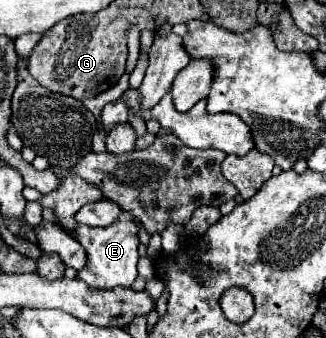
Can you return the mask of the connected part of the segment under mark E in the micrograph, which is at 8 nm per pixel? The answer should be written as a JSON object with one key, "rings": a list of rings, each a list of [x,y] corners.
{"rings":[[[122,213],[112,225],[108,227],[90,227],[90,225],[78,225],[76,227],[76,239],[86,251],[86,265],[78,271],[78,279],[90,285],[90,289],[114,289],[114,287],[130,287],[136,273],[138,263],[138,227],[134,219],[128,213]]]}

